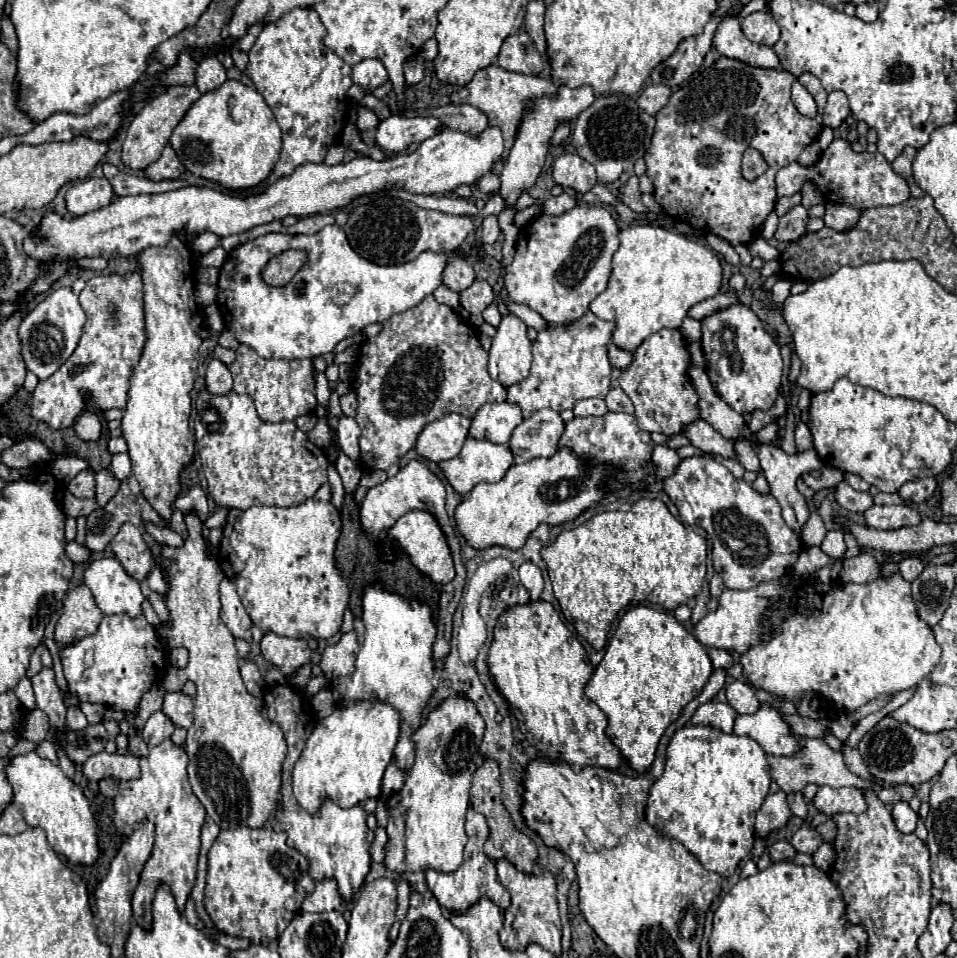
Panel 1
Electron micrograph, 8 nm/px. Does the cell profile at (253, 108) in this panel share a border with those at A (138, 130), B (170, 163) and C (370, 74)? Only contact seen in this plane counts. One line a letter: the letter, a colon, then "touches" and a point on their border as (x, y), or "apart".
A: touches (183, 117)
B: touches (177, 156)
C: apart

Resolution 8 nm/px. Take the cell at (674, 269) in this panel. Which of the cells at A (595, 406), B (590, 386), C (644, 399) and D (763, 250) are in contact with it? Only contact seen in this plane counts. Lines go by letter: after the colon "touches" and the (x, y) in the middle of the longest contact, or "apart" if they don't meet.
A: apart
B: touches (606, 320)
C: touches (653, 334)
D: apart

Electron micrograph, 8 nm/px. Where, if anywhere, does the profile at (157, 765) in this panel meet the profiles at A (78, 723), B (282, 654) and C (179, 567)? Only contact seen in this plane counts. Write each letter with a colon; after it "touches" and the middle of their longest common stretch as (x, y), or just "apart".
A: apart
B: apart
C: touches (190, 783)

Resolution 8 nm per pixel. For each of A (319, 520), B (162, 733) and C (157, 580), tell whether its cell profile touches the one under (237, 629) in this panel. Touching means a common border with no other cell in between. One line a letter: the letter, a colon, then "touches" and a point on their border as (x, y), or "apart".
A: touches (240, 599)
B: apart
C: apart

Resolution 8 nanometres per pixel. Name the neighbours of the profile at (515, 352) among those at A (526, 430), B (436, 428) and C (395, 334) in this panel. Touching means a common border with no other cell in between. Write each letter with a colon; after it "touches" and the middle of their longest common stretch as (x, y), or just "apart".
A: apart
B: apart
C: touches (490, 375)

